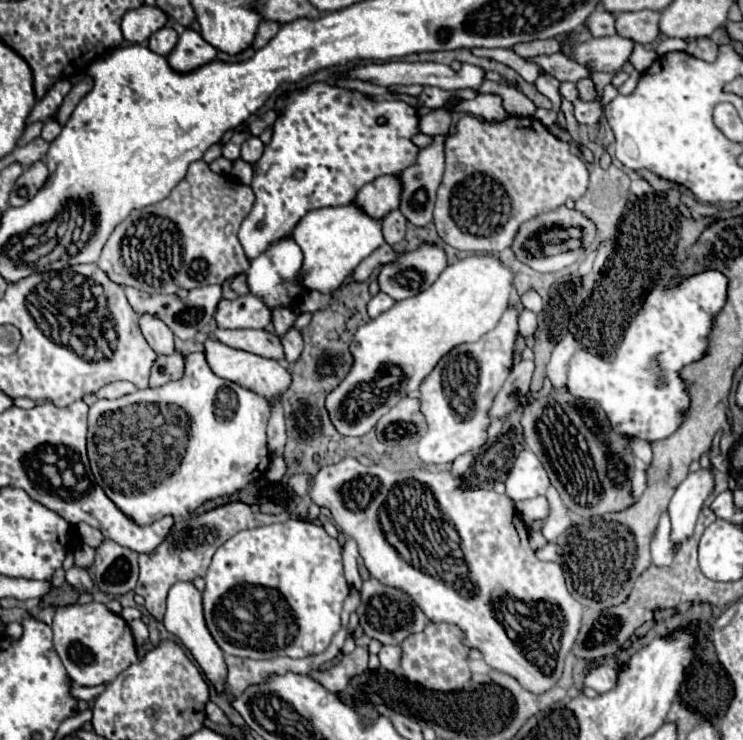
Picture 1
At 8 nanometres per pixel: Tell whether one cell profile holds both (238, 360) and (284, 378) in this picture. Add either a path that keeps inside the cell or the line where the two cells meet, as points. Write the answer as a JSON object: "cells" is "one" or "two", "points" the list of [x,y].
{"cells":"one","points":[[259,366]]}

